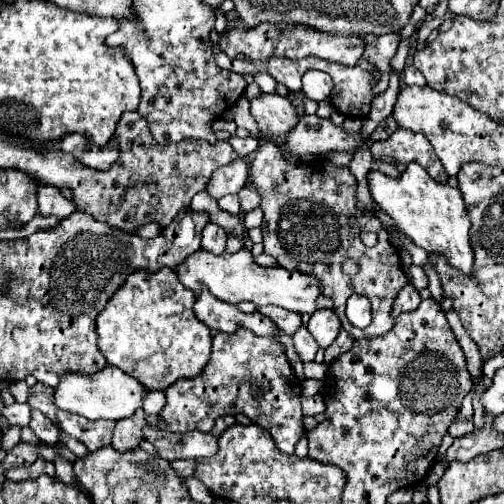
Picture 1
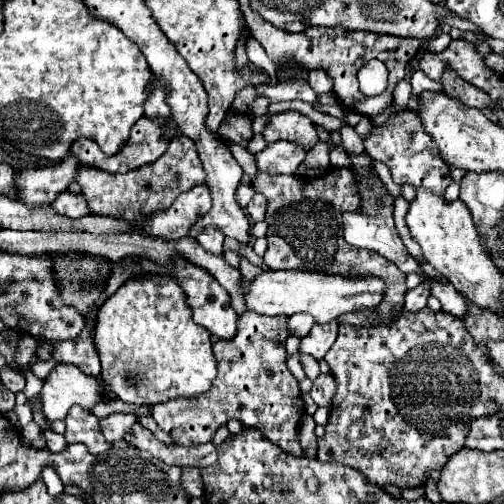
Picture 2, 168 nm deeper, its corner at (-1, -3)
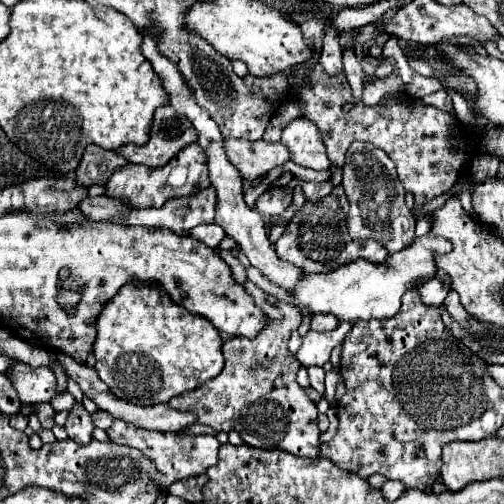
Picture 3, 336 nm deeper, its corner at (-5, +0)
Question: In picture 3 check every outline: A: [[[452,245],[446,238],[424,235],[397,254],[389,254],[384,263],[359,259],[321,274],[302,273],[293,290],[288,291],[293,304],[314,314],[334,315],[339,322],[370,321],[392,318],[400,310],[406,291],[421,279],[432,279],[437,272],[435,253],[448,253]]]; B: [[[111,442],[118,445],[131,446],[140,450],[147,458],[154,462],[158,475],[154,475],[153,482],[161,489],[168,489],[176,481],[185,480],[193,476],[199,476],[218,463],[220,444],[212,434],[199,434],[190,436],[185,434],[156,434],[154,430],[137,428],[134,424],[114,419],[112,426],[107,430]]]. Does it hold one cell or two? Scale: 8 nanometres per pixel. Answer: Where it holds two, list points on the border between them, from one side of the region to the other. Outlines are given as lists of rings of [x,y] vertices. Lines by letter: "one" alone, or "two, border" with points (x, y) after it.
A: one
B: one

